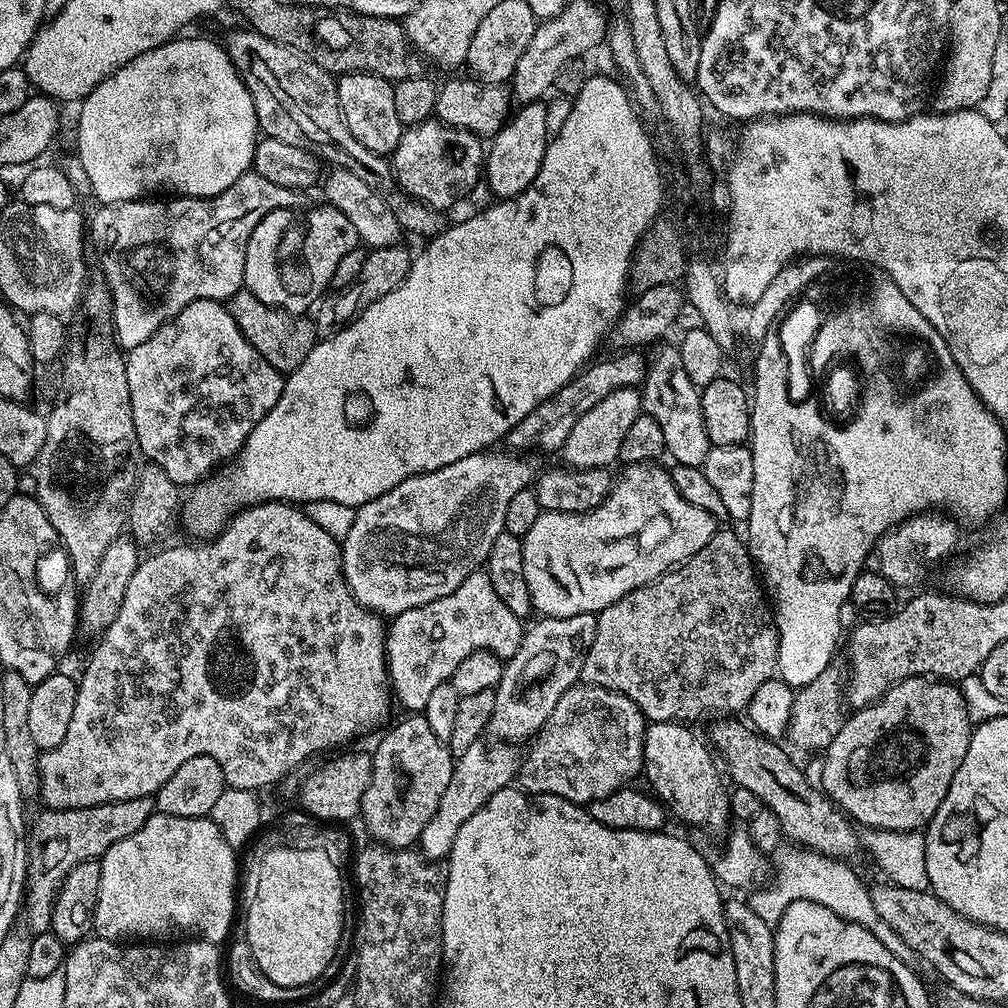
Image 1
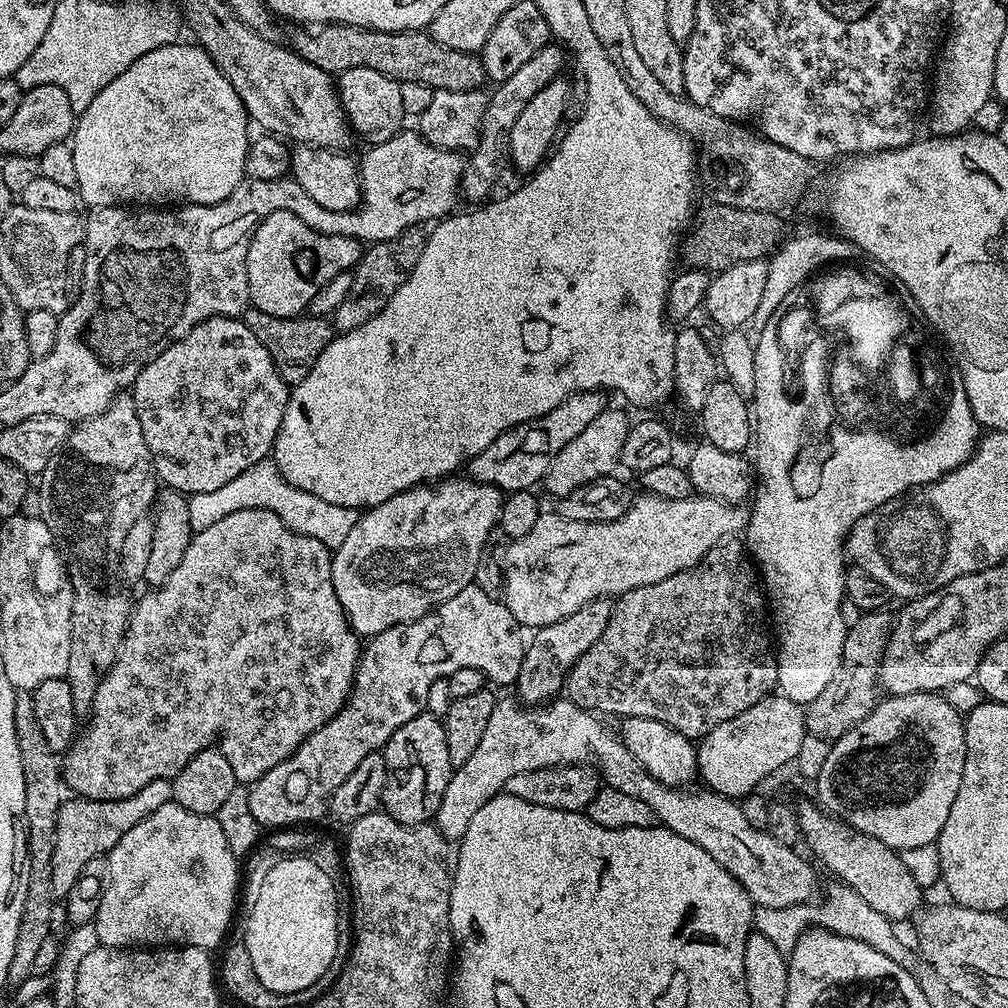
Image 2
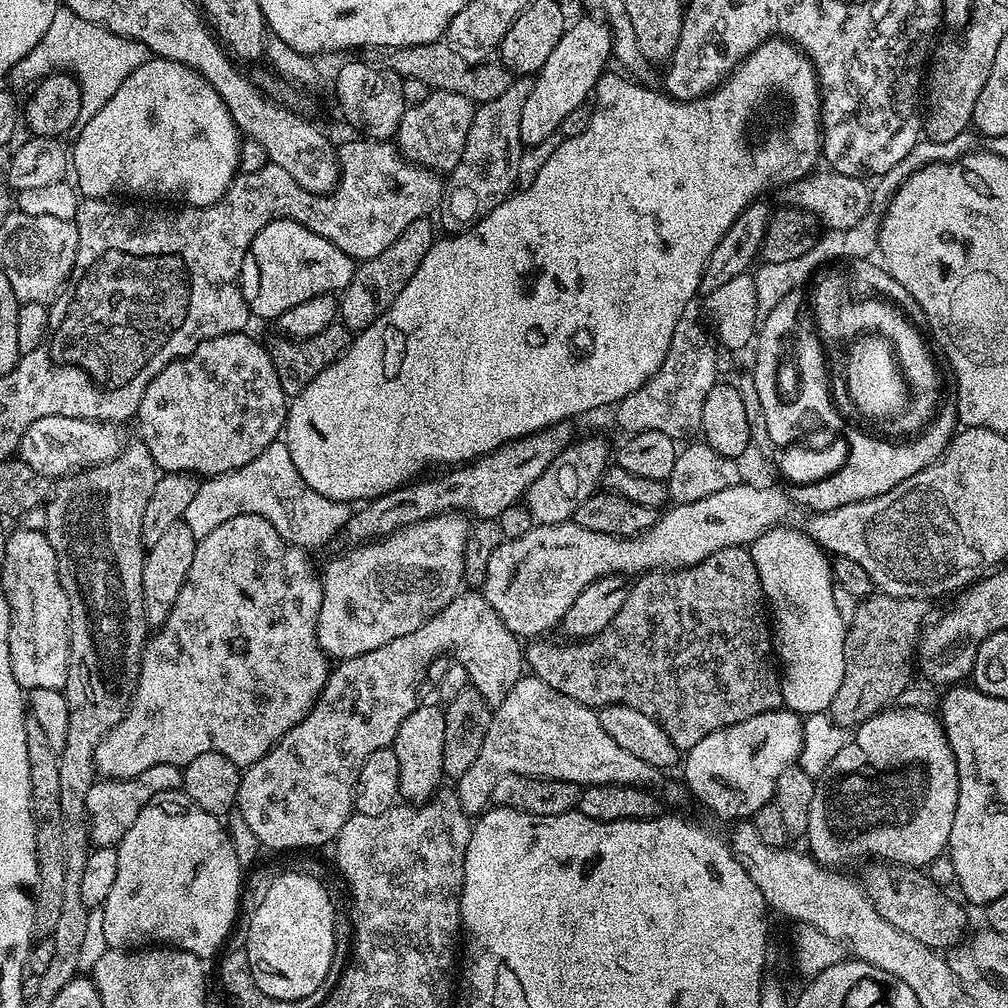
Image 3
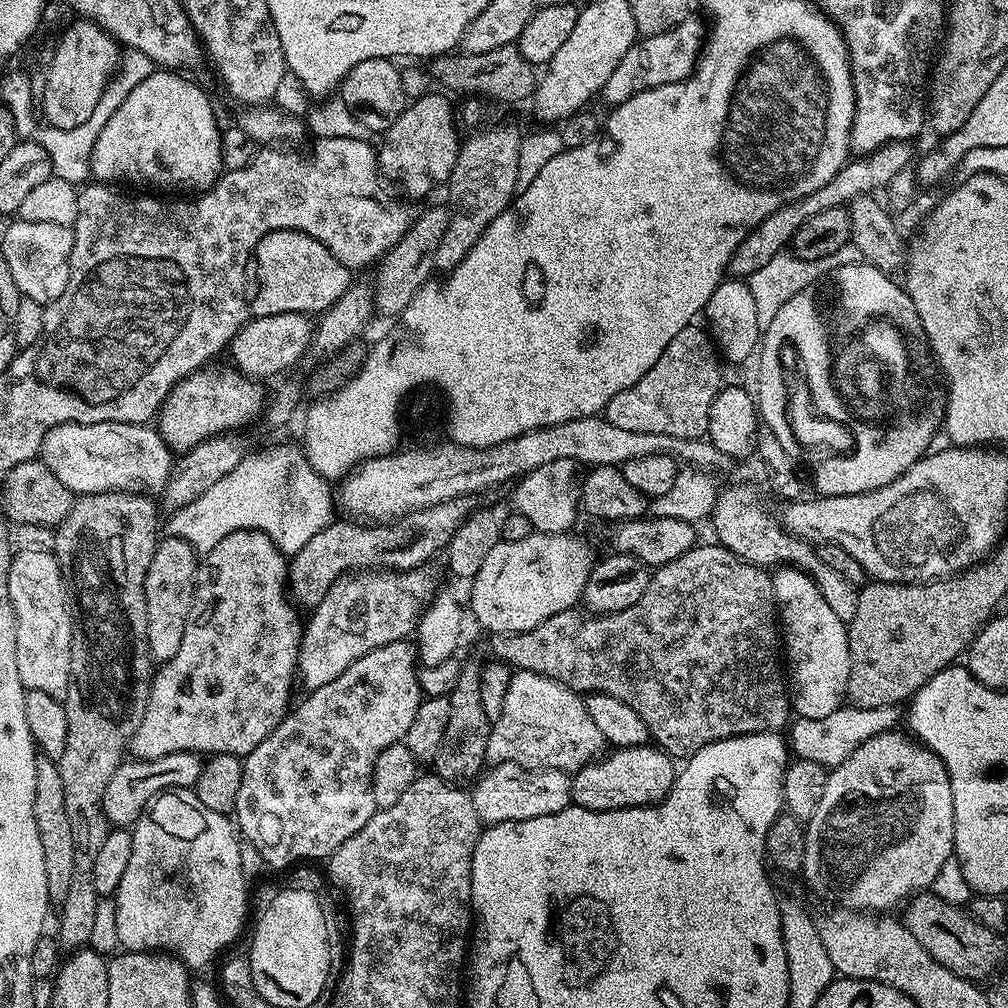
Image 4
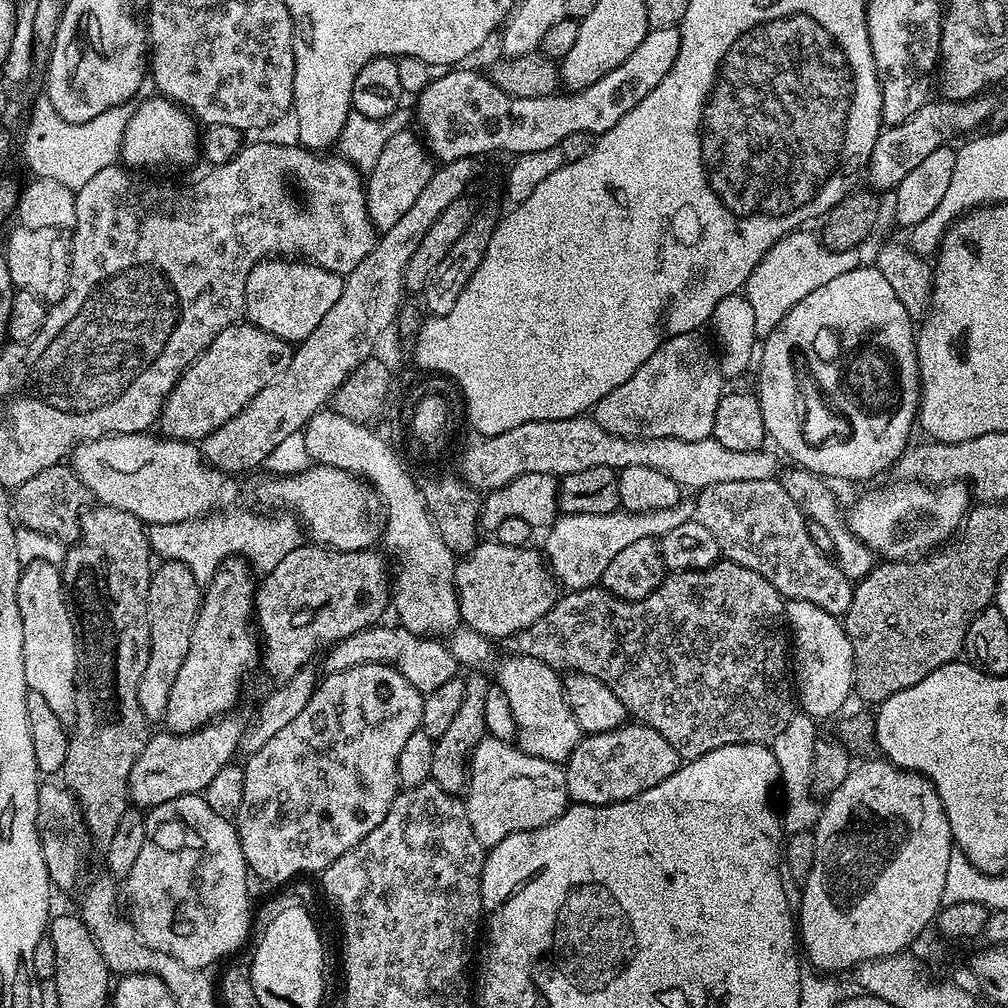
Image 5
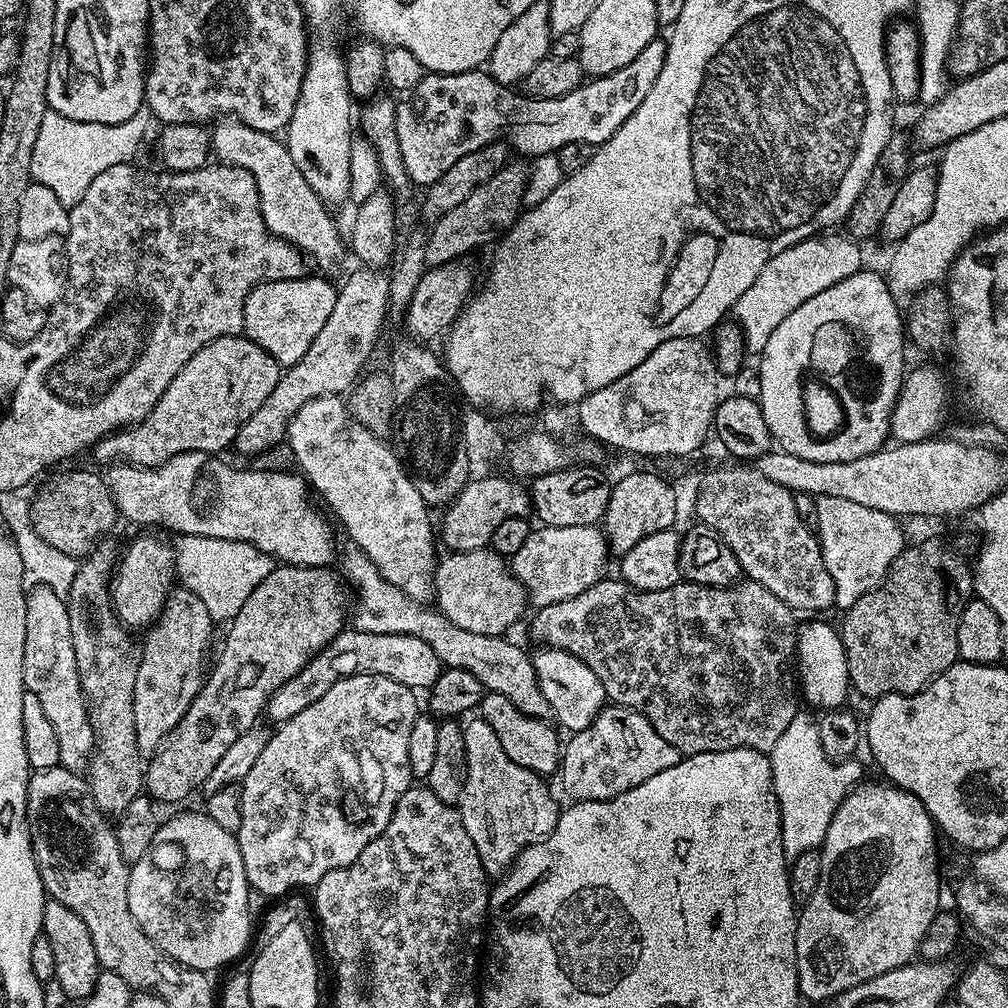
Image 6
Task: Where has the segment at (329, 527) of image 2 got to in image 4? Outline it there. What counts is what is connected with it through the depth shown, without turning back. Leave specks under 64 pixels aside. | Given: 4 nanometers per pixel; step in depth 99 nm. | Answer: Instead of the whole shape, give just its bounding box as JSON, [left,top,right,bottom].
[166,446,336,556]

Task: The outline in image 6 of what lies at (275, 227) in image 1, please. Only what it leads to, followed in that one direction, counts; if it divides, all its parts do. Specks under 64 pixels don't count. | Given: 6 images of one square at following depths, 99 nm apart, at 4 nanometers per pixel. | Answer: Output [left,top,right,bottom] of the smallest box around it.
[243,274,338,366]

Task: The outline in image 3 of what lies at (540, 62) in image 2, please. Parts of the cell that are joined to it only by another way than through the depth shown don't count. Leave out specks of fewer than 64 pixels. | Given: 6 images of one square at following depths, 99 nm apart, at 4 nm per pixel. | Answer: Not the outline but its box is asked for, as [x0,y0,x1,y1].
[440,78,532,234]

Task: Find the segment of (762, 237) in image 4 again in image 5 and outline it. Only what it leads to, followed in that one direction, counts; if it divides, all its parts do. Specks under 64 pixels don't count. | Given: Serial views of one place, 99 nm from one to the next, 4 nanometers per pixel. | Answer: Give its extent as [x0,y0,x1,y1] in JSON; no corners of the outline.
[867,94,998,194]

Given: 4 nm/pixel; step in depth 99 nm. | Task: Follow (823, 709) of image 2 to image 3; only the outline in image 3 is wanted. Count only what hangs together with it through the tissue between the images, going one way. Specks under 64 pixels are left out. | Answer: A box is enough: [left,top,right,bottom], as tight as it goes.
[827,591,925,730]

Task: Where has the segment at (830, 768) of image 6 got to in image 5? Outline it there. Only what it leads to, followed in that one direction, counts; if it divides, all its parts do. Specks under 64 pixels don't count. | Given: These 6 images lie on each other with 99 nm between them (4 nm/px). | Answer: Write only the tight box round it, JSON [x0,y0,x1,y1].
[770,714,821,833]

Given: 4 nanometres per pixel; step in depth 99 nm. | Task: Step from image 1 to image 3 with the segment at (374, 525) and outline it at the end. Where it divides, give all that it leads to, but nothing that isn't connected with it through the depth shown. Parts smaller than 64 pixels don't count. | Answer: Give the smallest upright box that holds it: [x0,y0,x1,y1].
[316,512,470,661]

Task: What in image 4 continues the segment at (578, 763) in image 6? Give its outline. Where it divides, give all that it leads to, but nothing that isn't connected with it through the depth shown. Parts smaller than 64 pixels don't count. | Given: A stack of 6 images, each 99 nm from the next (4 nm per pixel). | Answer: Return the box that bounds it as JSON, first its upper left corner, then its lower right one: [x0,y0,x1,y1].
[571,743,678,812]

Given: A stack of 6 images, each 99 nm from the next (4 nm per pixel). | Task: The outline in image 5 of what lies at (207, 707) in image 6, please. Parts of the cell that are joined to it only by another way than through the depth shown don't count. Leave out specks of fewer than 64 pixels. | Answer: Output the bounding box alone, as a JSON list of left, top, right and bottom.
[128,542,390,810]

